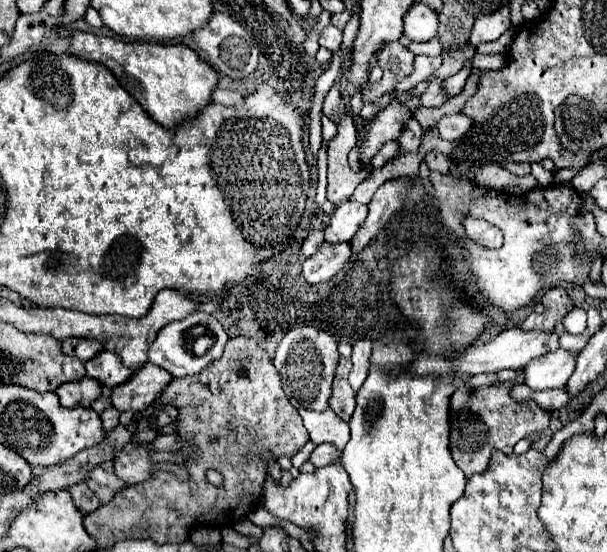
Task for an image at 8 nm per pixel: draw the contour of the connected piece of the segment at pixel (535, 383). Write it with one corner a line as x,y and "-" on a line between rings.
558,348
552,354
540,356
532,360
526,368
526,386
532,390
548,390
548,388
564,388
568,378
574,372
576,352

